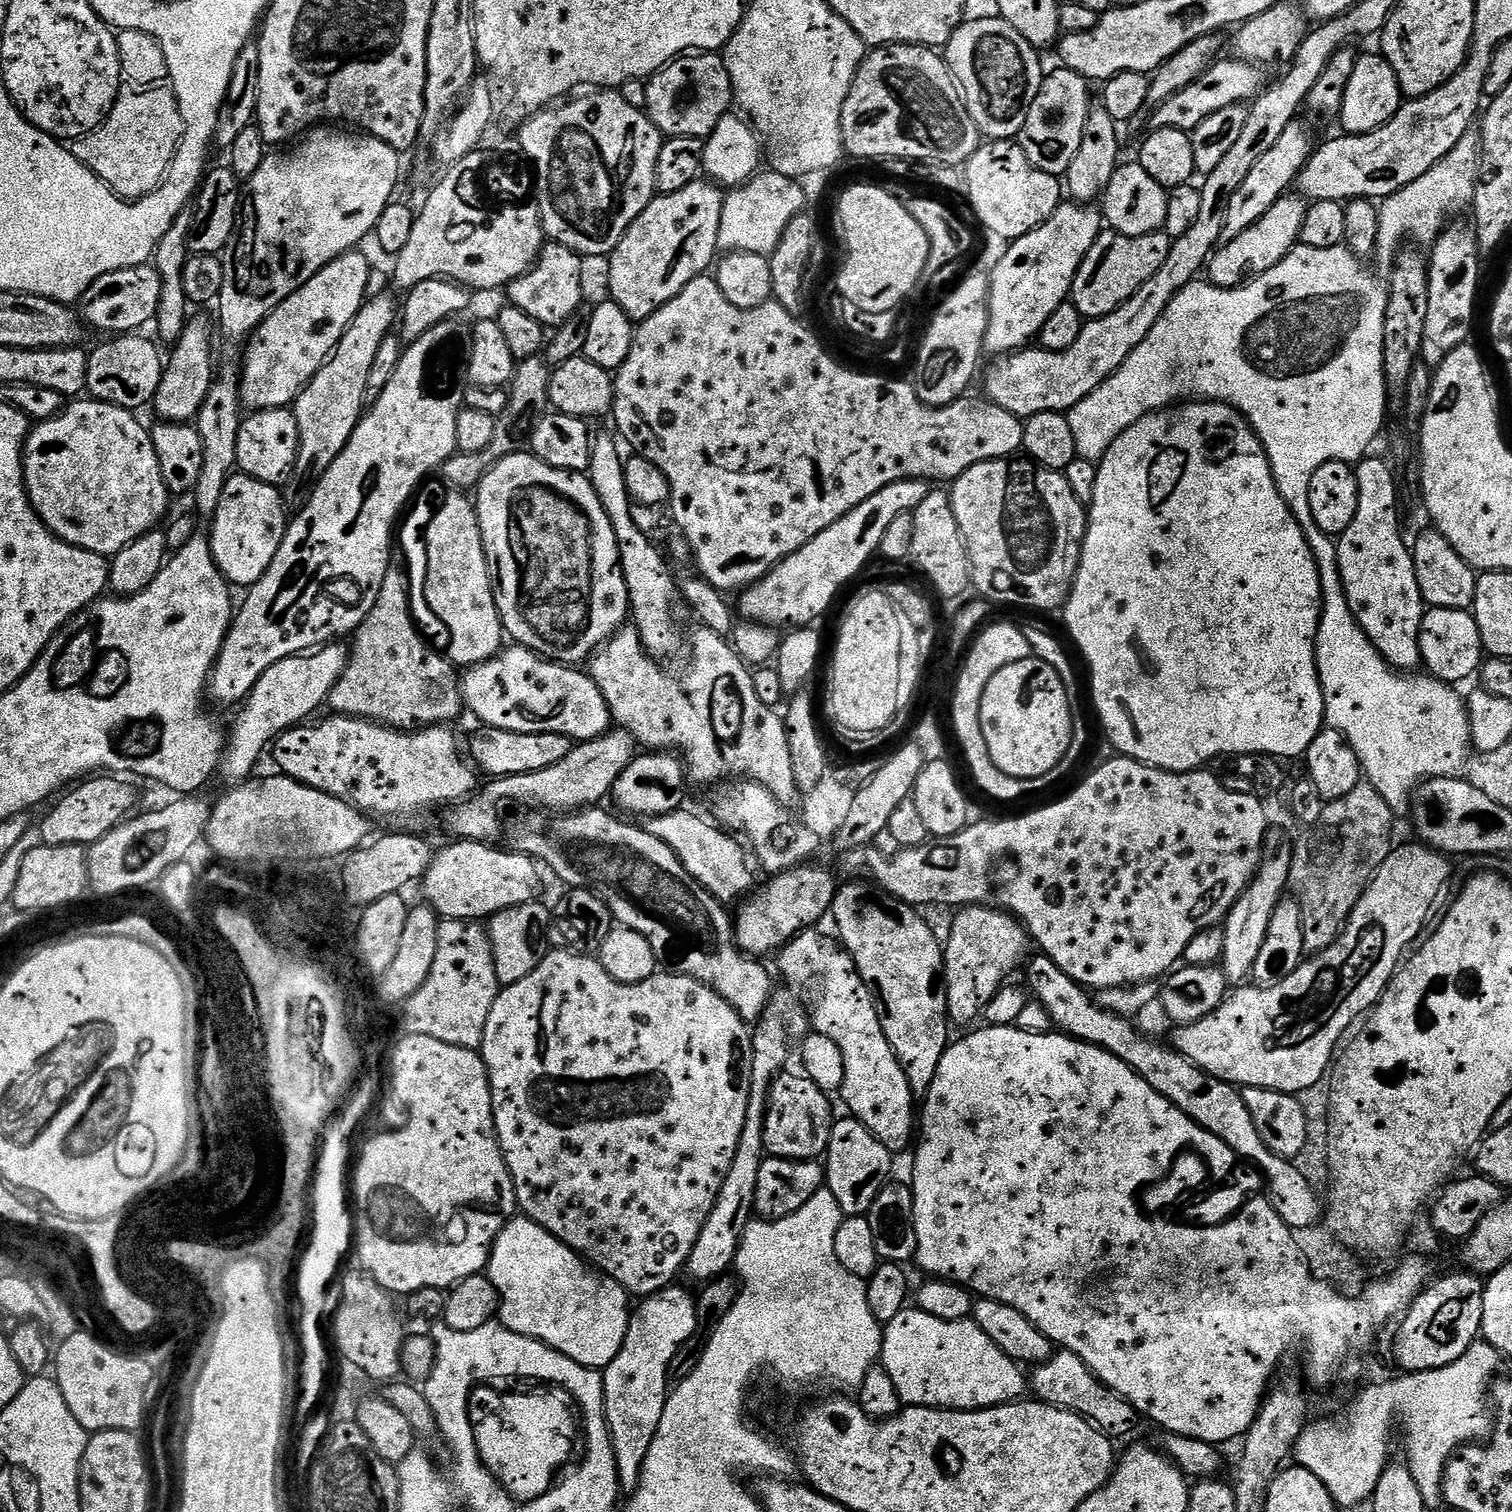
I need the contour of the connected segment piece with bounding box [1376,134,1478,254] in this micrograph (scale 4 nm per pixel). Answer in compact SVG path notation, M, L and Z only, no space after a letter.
M1472 134L1464 135L1454 146L1454 150L1450 150L1450 154L1442 158L1442 162L1438 162L1429 172L1422 174L1422 178L1410 182L1410 186L1387 197L1378 208L1380 221L1376 238L1377 249L1385 248L1389 254L1395 253L1398 246L1407 241L1404 240L1407 236L1412 239L1409 241L1417 245L1431 245L1452 218L1448 216L1462 211L1463 208L1465 211L1471 205L1477 163L1477 137Z

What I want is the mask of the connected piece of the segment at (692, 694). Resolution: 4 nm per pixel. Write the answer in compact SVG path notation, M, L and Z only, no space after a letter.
M625 626L605 640L592 653L591 664L591 678L598 690L602 690L602 698L606 698L613 721L623 731L630 732L641 749L653 752L678 750L691 783L693 780L696 784L716 786L733 778L743 778L770 790L770 794L785 806L797 799L788 730L784 727L781 713L758 702L749 665L740 659L735 647L725 637L714 634L714 630L709 628L696 626L692 632L692 661L681 680L656 665L659 663L648 655L635 626Z

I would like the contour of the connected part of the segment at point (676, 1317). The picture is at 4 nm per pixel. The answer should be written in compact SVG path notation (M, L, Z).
M678 1284L668 1285L662 1291L645 1297L639 1304L628 1319L622 1350L602 1372L604 1416L621 1491L626 1494L636 1491L650 1442L662 1420L670 1391L669 1364L685 1342L696 1336L697 1330L695 1297Z

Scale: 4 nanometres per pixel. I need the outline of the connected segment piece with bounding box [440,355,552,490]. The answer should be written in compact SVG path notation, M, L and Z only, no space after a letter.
M543 355L531 356L517 363L516 373L512 375L512 382L507 385L508 405L506 410L496 417L490 444L478 452L456 452L444 465L441 465L440 474L443 474L452 484L451 487L458 490L475 489L481 478L493 465L502 458L511 456L513 452L519 451L523 445L522 440L525 441L531 431L536 415L543 413L549 407L548 384L551 381L550 365Z

